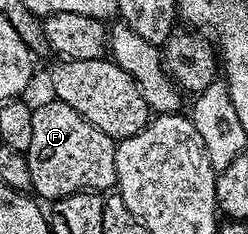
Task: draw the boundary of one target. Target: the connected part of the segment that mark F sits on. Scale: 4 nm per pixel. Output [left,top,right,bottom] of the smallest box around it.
[26,101,116,201]

